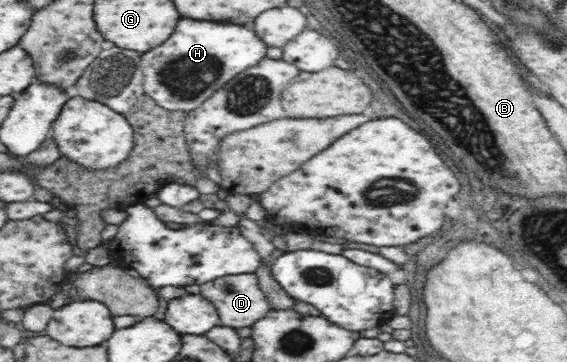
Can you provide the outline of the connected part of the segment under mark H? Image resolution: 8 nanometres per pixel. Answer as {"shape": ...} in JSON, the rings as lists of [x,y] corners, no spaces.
{"shape":[[[182,18],[162,46],[141,53],[143,89],[165,112],[187,114],[242,70],[257,65],[266,57],[266,49],[261,38],[246,26]]]}

